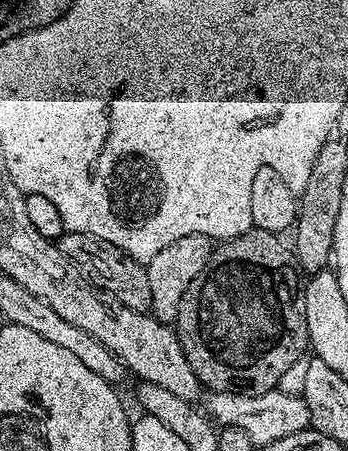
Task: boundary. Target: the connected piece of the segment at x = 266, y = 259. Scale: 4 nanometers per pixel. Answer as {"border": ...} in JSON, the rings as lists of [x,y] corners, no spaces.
{"border":[[[251,229],[246,231],[240,237],[227,239],[221,245],[213,248],[208,265],[188,285],[188,293],[184,293],[184,301],[180,301],[180,313],[176,320],[176,334],[180,345],[184,349],[184,357],[188,357],[188,365],[192,365],[192,373],[200,380],[203,388],[210,391],[227,391],[237,395],[259,395],[265,391],[273,391],[278,386],[280,377],[284,377],[284,372],[296,362],[297,359],[303,358],[307,354],[310,338],[308,337],[308,321],[304,313],[304,301],[302,300],[302,291],[300,290],[300,268],[295,260],[293,250],[281,243],[279,236],[272,231],[260,231]]]}

